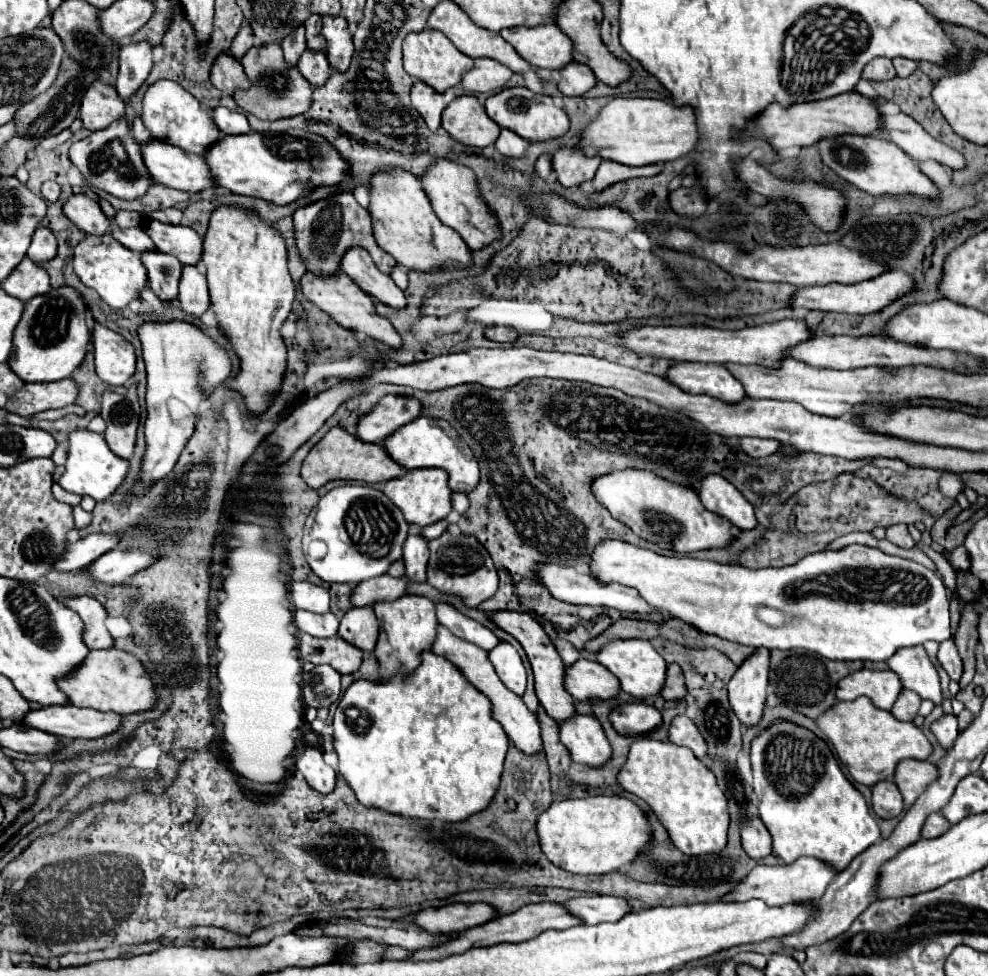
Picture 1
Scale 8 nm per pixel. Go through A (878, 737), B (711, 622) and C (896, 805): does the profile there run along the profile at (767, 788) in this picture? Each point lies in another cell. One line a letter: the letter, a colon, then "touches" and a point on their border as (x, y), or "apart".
A: touches (834, 753)
B: apart
C: touches (872, 812)

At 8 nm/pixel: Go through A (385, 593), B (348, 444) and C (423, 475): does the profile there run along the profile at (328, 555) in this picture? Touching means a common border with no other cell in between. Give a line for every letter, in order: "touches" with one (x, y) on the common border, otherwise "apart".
A: touches (369, 578)
B: touches (361, 483)
C: touches (396, 506)

